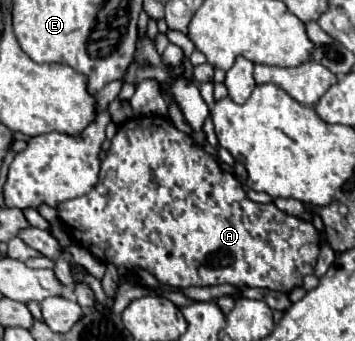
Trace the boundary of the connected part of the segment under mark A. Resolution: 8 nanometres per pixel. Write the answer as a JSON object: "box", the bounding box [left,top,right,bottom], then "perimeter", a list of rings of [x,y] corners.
{"box":[59,118,321,294],"perimeter":[[[133,118],[129,122],[125,122],[115,138],[111,140],[111,148],[107,152],[107,158],[101,164],[101,172],[99,172],[99,182],[97,186],[89,192],[89,196],[81,196],[81,198],[73,198],[67,200],[65,204],[61,204],[59,208],[59,218],[63,218],[63,224],[71,230],[73,238],[77,240],[77,244],[81,244],[83,248],[87,248],[95,258],[103,260],[103,262],[111,262],[117,268],[125,266],[125,268],[143,268],[147,272],[151,272],[159,282],[169,284],[173,288],[189,288],[189,286],[215,286],[215,284],[231,284],[237,288],[243,286],[259,286],[259,288],[269,288],[275,292],[285,292],[289,294],[293,288],[301,286],[303,278],[307,274],[313,274],[313,268],[317,264],[317,256],[321,250],[321,234],[315,230],[315,226],[303,218],[291,216],[281,212],[275,204],[255,204],[253,200],[247,198],[245,190],[241,188],[241,184],[235,180],[233,174],[223,172],[219,162],[205,152],[199,144],[195,144],[191,140],[191,136],[187,136],[185,132],[179,132],[167,118]]]}

